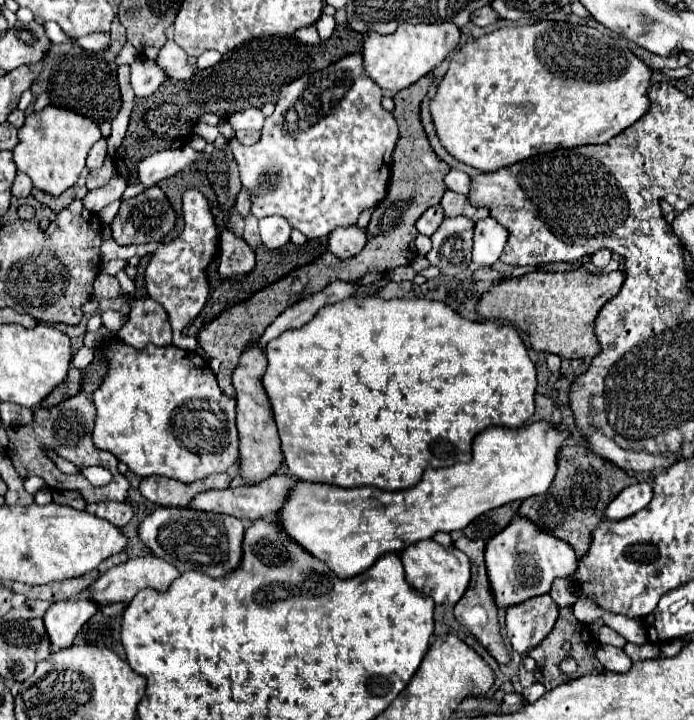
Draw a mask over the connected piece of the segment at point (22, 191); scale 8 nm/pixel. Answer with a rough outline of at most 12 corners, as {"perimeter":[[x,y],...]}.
{"perimeter":[[18,173],[12,185],[12,197],[28,197],[32,183],[28,175]]}

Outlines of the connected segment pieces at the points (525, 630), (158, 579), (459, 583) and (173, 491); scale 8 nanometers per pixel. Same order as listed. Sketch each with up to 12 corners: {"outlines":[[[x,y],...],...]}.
{"outlines":[[[550,595],[506,609],[508,641],[528,653],[554,627]],[[160,557],[128,559],[108,569],[90,601],[128,603],[144,589],[166,591],[180,577]],[[418,541],[400,553],[406,581],[456,605],[470,559],[454,545]],[[228,473],[180,483],[164,475],[144,477],[140,493],[156,505],[186,507],[210,489],[228,489]]]}

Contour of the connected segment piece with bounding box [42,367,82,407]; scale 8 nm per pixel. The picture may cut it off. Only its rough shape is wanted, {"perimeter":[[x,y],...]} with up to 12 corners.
{"perimeter":[[70,369],[64,383],[42,401],[42,407],[58,405],[82,389],[82,371]]}

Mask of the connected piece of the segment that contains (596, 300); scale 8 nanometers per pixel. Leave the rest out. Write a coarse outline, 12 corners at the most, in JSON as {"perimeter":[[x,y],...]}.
{"perimeter":[[532,271],[476,311],[534,351],[596,357],[594,319],[624,271]]}

